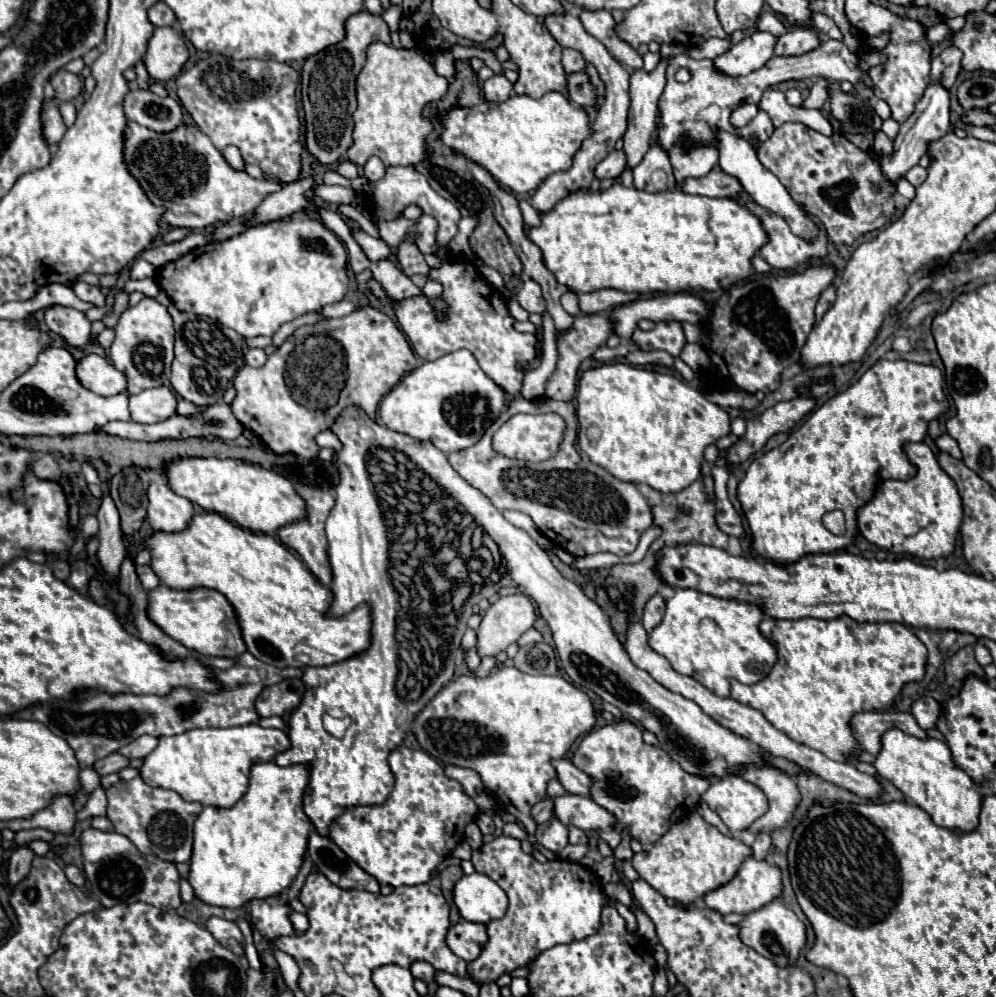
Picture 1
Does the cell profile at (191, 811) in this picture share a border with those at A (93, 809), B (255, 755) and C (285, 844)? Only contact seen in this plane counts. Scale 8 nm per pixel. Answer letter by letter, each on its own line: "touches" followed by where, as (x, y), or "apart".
A: touches (107, 802)
B: touches (170, 789)
C: touches (192, 833)

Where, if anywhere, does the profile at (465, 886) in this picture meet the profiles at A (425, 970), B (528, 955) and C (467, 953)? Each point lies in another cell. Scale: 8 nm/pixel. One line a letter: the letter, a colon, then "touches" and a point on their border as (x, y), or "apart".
A: apart
B: touches (501, 889)
C: touches (473, 921)

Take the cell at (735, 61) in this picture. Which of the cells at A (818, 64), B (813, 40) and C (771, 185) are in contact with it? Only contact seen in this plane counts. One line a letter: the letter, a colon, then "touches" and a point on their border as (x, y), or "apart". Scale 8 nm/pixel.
A: touches (741, 75)
B: touches (775, 46)
C: apart

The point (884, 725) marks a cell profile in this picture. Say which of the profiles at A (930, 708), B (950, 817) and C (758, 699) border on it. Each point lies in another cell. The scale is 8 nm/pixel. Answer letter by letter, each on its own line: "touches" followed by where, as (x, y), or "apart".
A: touches (917, 722)
B: touches (901, 731)
C: touches (852, 729)

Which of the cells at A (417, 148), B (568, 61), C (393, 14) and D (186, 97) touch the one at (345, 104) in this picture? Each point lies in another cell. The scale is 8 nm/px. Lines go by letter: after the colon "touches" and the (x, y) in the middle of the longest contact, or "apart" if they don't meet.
A: touches (355, 91)
B: apart
C: touches (386, 23)
D: touches (302, 140)

